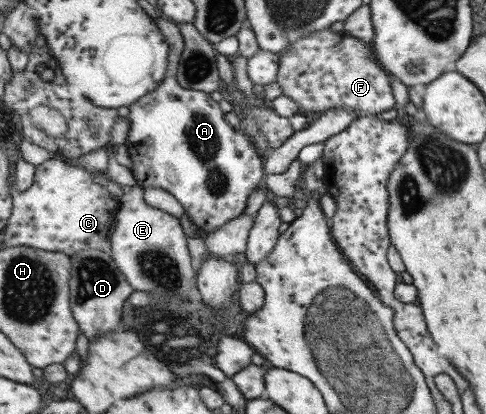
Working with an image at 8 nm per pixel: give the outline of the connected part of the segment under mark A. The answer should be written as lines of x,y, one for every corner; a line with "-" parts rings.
161,16
156,19
160,30
171,44
168,55
168,70
163,83
129,109
131,132
129,153
133,162
133,172
137,184
142,188
158,187
171,192
183,205
186,214
192,217
194,224
200,228
203,237
218,228
226,226
230,220
238,218
246,211
248,198
260,186
264,178
264,162
254,148
252,140
244,134
244,130
236,130
224,116
224,110
216,100
212,100
207,92
184,88
177,80
180,57
186,47
179,24

